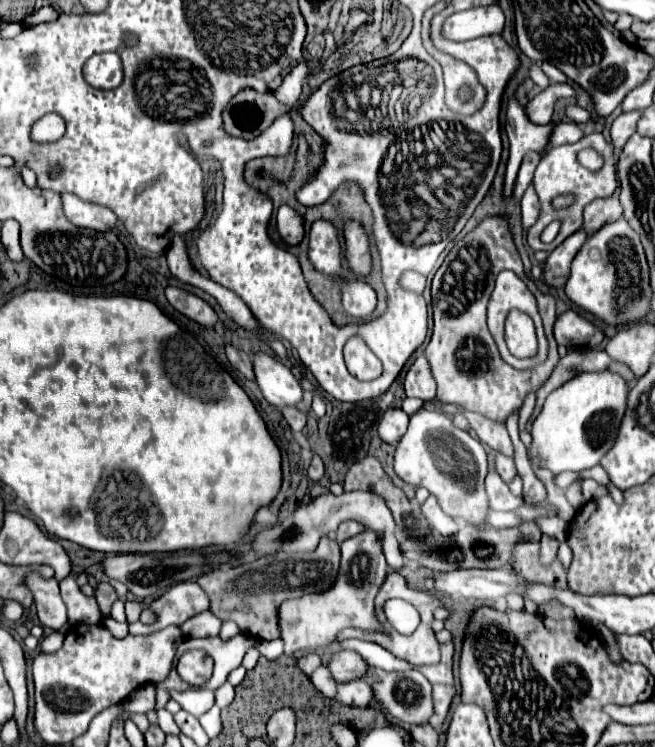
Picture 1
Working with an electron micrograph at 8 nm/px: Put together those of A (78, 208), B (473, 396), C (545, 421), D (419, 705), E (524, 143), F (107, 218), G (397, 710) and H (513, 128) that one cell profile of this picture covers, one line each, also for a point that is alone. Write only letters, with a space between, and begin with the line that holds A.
A F
B
C
D G
E H

